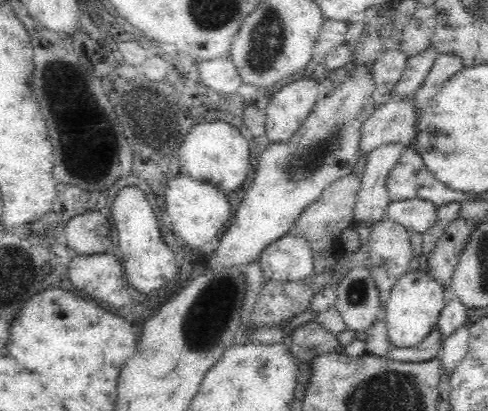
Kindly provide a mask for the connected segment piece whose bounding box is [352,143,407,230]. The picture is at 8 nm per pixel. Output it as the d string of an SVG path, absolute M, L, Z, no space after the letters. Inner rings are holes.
M400 143L390 144L376 148L367 155L354 205L354 218L352 218L354 230L358 229L361 223L374 226L387 219L386 210L391 198L385 184L388 174L406 149Z

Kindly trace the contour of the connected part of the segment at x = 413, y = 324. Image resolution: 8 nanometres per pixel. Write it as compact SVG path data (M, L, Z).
M412 267L404 273L394 284L387 302L384 304L384 320L387 326L387 336L390 343L396 347L411 347L420 344L436 326L440 310L449 294L444 285L436 281L426 269Z

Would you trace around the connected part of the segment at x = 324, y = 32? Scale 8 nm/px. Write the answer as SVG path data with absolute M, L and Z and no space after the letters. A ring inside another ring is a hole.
M325 19L311 50L311 60L314 64L323 64L328 53L344 43L344 34L348 32L350 24L349 20Z

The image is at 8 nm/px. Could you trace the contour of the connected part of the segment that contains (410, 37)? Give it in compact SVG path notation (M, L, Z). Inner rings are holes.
M435 3L418 4L402 30L399 46L406 57L425 51L434 41L438 11Z

